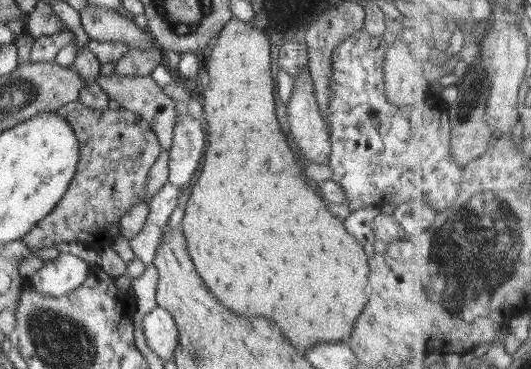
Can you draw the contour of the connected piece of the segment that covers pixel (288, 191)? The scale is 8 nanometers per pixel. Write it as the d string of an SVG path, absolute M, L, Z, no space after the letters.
M231 17L205 53L204 65L207 67L209 75L209 84L203 90L203 108L205 118L209 122L207 124L207 150L203 152L205 160L203 160L201 174L197 176L197 180L195 180L195 184L191 188L191 196L189 196L182 219L182 231L183 235L185 235L186 248L195 270L199 272L203 282L209 286L209 291L219 298L219 302L223 300L221 302L223 306L227 306L227 308L231 308L235 312L243 312L247 316L267 316L267 318L273 318L279 324L279 328L283 330L285 337L303 353L309 347L317 345L317 343L348 341L351 337L353 325L355 325L357 317L367 303L365 294L368 291L369 257L365 255L361 242L351 236L345 230L343 222L327 210L322 195L308 184L307 177L303 178L303 174L301 174L302 165L299 166L301 163L298 161L299 154L296 150L295 154L293 154L293 150L287 144L287 136L281 132L281 124L279 124L276 116L275 98L273 98L273 88L275 86L273 85L273 76L271 75L270 47L267 35L253 29L248 22Z

